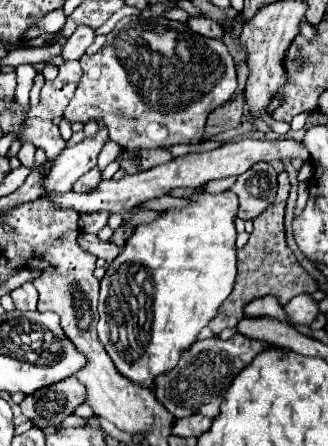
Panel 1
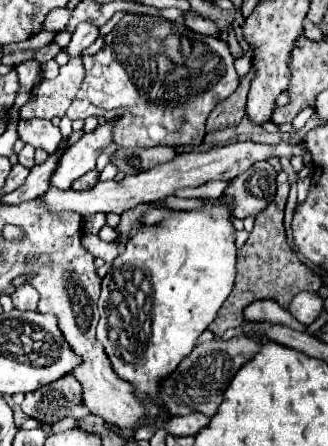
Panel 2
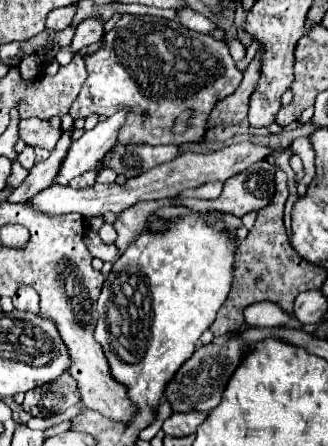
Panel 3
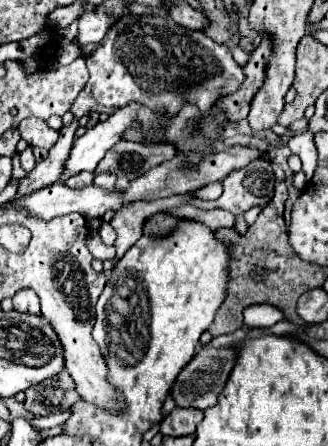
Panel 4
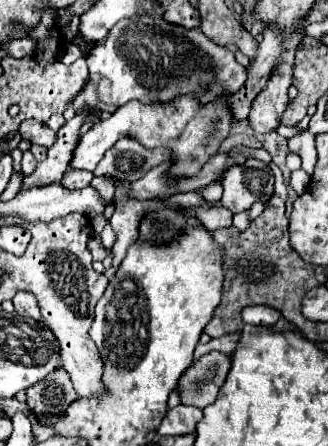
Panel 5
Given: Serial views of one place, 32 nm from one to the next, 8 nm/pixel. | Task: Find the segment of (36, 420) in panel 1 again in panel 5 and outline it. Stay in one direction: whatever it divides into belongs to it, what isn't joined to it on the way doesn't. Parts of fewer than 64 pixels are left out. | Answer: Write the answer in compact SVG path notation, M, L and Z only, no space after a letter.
M58 368L52 376L44 378L42 382L30 386L26 390L26 406L36 416L48 416L48 414L60 414L64 412L72 402L78 400L78 394L72 386L72 380L64 368Z

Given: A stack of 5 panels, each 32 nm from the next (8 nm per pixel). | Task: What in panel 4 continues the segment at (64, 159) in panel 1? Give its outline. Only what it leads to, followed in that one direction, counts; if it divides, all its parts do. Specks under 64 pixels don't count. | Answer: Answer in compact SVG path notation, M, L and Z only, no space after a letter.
M128 104L120 110L116 110L104 122L98 122L94 128L86 130L86 134L74 142L74 148L64 164L64 172L60 176L60 182L66 182L68 176L78 174L80 170L94 172L98 162L104 158L104 154L114 146L114 142L120 140L122 132L134 120L140 120L142 128L148 130L148 124L152 124L154 116L156 114L150 108L142 108L140 104Z

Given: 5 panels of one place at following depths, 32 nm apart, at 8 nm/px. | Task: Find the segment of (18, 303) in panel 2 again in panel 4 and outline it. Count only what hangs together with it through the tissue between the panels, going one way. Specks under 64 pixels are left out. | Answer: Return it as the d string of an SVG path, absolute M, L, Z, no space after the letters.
M22 288L20 292L16 292L16 296L12 298L14 302L14 310L18 312L28 312L28 314L40 314L40 306L38 306L38 296L28 288Z

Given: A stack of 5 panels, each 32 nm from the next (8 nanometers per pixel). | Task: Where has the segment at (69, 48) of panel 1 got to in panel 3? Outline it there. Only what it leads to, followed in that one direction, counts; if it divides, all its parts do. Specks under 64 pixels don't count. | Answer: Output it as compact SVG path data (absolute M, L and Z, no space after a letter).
M86 18L84 22L78 24L70 48L72 48L74 54L78 54L82 48L86 48L86 46L102 40L102 36L104 36L102 34L102 22L98 22L96 18Z

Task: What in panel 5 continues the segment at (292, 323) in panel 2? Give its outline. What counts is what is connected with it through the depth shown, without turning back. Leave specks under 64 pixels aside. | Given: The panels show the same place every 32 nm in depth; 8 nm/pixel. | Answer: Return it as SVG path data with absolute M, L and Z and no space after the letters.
M248 306L242 310L244 324L252 324L252 326L274 326L280 318L282 318L280 312L268 306Z

